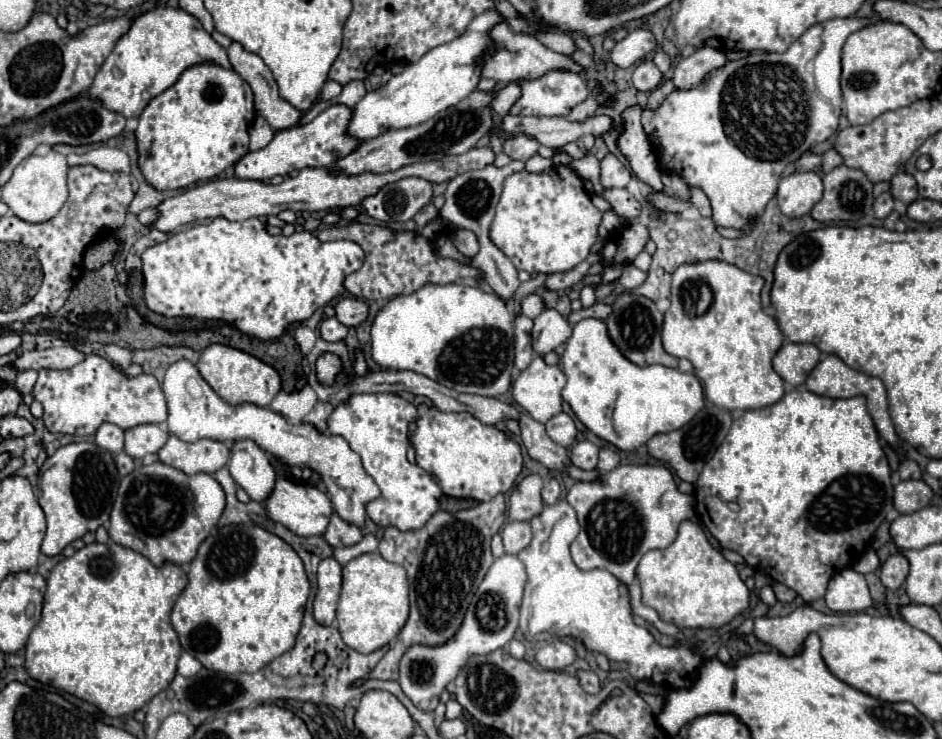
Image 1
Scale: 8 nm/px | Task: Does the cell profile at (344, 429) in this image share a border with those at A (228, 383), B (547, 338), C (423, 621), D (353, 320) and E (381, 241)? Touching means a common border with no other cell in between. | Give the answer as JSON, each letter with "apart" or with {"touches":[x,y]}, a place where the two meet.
{"A":"apart","B":"apart","C":{"touches":[412,529]},"D":"apart","E":"apart"}

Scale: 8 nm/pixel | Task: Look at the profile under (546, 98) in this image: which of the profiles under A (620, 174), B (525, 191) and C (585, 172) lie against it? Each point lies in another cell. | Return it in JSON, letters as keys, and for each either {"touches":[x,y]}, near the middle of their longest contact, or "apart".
{"A":"apart","B":"apart","C":"apart"}

